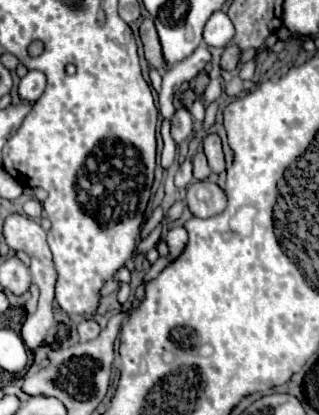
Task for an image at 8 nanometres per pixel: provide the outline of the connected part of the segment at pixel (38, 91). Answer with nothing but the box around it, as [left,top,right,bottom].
[18,70,46,102]

